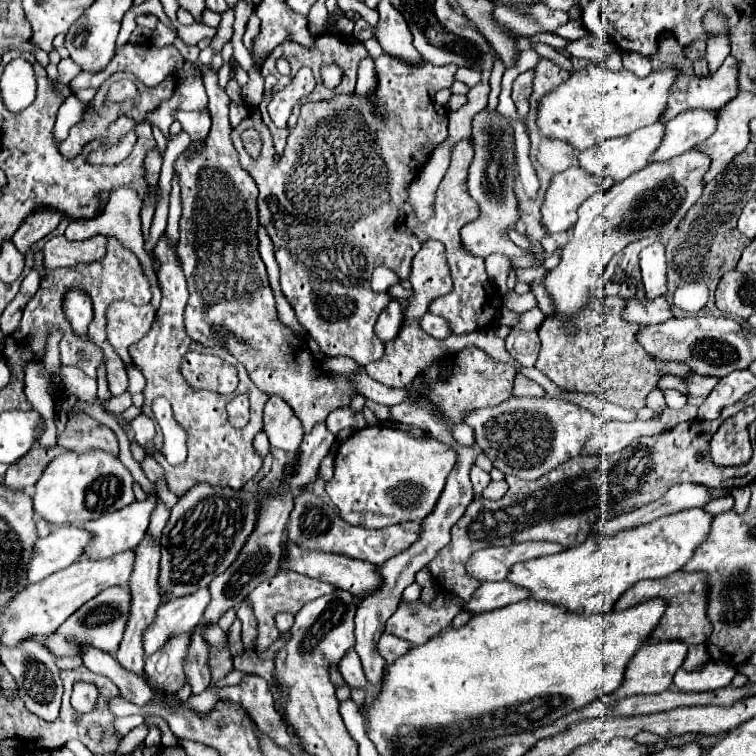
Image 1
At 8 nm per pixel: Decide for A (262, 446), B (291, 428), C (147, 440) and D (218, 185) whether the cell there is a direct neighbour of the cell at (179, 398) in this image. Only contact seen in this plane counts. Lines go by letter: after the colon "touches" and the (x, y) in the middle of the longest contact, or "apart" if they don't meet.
A: touches (254, 447)
B: touches (263, 412)
C: touches (146, 415)
D: touches (187, 302)

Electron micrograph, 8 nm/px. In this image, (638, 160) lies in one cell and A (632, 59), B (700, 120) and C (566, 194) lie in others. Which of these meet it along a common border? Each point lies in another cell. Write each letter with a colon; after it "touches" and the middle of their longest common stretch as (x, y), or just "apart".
A: apart
B: touches (659, 143)
C: touches (588, 173)

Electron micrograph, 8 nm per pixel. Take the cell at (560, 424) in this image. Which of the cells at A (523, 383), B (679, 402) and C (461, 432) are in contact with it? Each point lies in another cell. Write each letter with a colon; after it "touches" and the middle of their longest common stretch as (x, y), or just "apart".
A: touches (528, 396)
B: apart
C: touches (473, 431)

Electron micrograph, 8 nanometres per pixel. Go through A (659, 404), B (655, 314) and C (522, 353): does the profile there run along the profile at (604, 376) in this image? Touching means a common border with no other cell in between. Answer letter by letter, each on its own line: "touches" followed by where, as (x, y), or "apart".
A: touches (648, 395)
B: touches (626, 318)
C: touches (538, 352)

